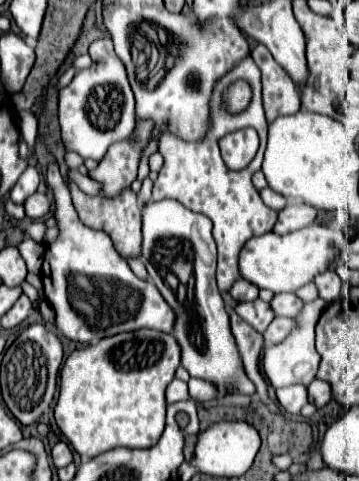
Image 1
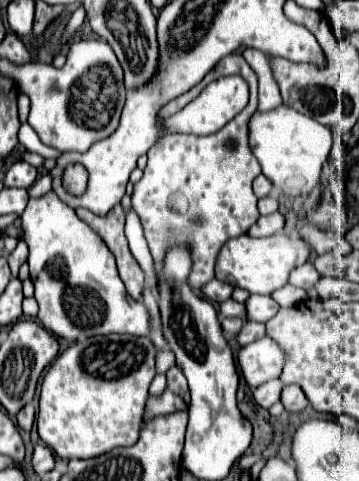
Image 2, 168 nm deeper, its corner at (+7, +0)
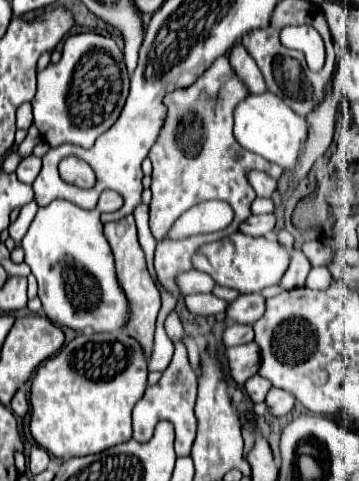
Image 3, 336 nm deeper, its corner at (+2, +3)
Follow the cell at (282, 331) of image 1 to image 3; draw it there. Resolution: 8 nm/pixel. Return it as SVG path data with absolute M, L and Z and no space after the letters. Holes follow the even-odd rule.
M228 325L226 331L222 333L222 343L224 347L230 345L240 345L240 343L248 343L254 339L254 331L250 325Z

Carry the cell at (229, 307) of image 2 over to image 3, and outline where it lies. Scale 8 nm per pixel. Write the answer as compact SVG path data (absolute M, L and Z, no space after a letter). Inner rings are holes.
M206 293L206 295L186 295L184 303L188 307L188 311L196 317L208 317L208 315L216 315L222 313L226 309L226 301Z

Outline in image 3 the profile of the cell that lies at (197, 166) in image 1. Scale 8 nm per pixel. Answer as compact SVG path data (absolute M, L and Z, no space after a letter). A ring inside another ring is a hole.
M218 57L210 69L206 69L190 87L172 91L166 95L166 121L160 129L160 135L156 143L150 147L150 161L154 165L152 171L152 203L150 203L150 229L156 239L156 255L154 255L154 269L164 287L168 287L172 293L178 293L178 287L174 283L174 277L178 273L190 271L190 255L202 245L210 241L218 241L226 235L232 235L238 231L238 223L242 219L250 217L250 203L256 199L254 189L250 187L246 173L256 169L264 171L270 177L280 177L282 167L276 163L270 163L256 153L250 153L238 145L238 141L232 135L232 113L234 107L242 101L242 97L248 97L246 87L242 87L240 79L232 73L232 67L226 57ZM220 199L232 205L234 209L234 221L224 229L216 233L206 235L192 235L184 239L168 239L168 231L172 229L174 221L188 211L190 207Z

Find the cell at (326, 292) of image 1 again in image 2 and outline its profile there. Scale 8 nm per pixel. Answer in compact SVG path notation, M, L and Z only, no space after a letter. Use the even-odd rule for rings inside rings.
M307 262L307 264L293 270L289 282L303 288L303 290L311 290L319 282L319 278L321 278L321 274L315 270L315 266L311 262Z

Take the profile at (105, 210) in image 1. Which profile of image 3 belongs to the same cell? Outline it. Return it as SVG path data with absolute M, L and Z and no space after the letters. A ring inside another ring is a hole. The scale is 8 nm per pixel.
M128 215L126 219L120 219L116 223L106 223L104 225L104 235L106 235L106 239L112 247L112 253L114 253L118 283L120 283L120 287L122 287L126 299L128 299L128 305L130 305L130 319L126 321L126 331L128 331L130 337L138 339L144 355L150 357L152 355L152 345L154 345L156 315L160 311L160 289L156 287L154 279L150 277L150 273L146 269L146 259L144 259L144 251L138 243L134 217Z

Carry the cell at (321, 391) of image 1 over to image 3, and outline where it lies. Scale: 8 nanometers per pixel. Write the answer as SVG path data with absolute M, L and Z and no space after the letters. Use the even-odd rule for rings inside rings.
M270 389L264 403L268 405L268 411L270 411L274 417L284 417L286 413L292 411L292 407L294 407L294 397L292 397L288 391L282 391L282 389Z

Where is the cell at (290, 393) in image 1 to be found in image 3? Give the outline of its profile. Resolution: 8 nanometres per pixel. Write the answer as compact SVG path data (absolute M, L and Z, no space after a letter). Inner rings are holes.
M252 375L246 383L244 383L244 389L248 393L248 397L254 401L254 403L262 403L266 399L266 391L270 389L270 383L266 383L266 379L262 379L260 375Z

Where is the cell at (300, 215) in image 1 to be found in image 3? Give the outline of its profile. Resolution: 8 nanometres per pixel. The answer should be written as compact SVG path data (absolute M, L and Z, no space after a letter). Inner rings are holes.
M272 213L270 215L250 215L240 225L240 233L250 235L250 237L264 237L274 231L274 223L276 223L276 217Z

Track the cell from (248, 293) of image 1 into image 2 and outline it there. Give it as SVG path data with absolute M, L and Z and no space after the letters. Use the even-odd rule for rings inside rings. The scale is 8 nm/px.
M213 280L203 286L203 292L211 302L223 302L223 300L231 298L233 286L229 286L227 282L221 282L221 280Z

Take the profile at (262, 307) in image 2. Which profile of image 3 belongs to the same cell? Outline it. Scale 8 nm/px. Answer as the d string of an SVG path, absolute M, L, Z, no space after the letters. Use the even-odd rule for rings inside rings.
M260 293L250 295L238 295L228 307L226 307L226 323L242 323L252 325L262 317L264 311L264 297Z

